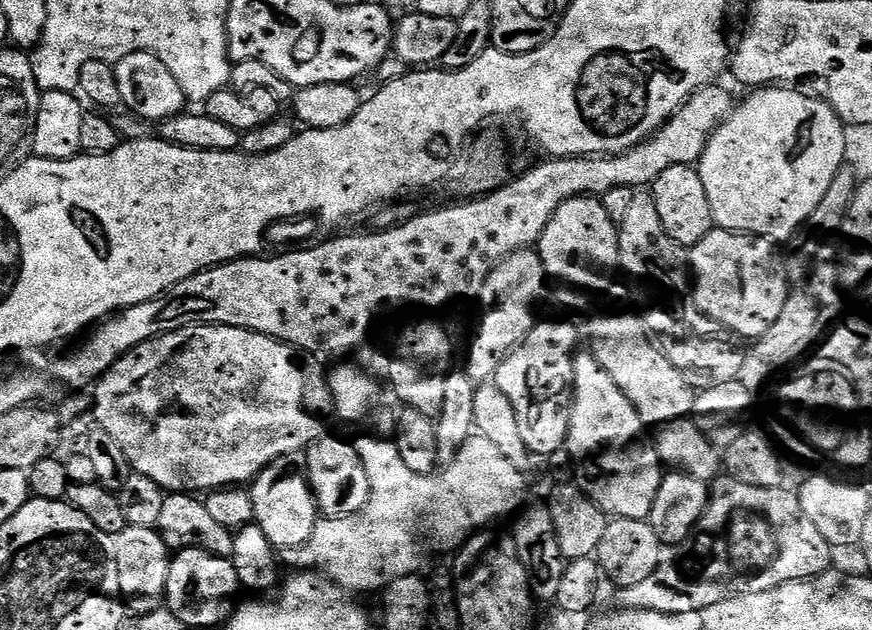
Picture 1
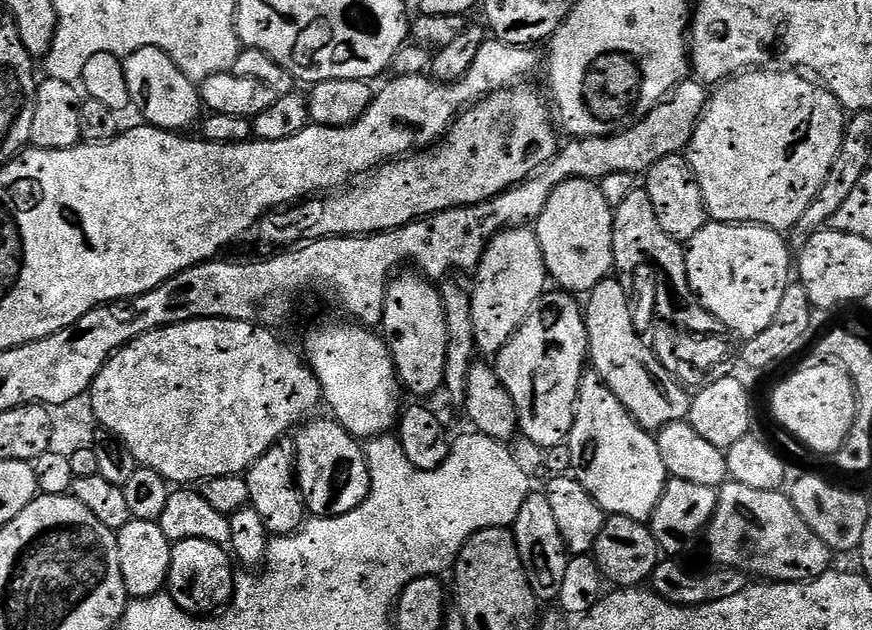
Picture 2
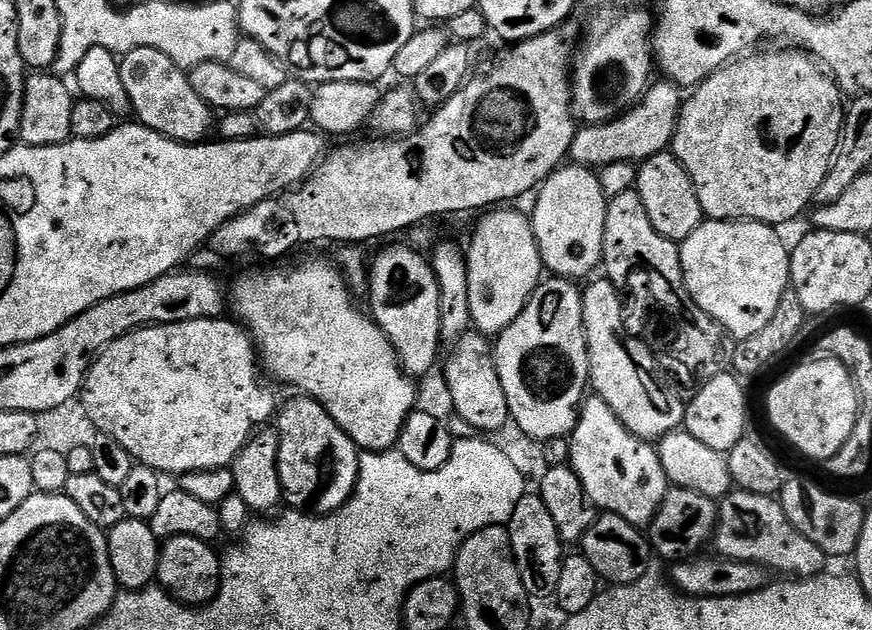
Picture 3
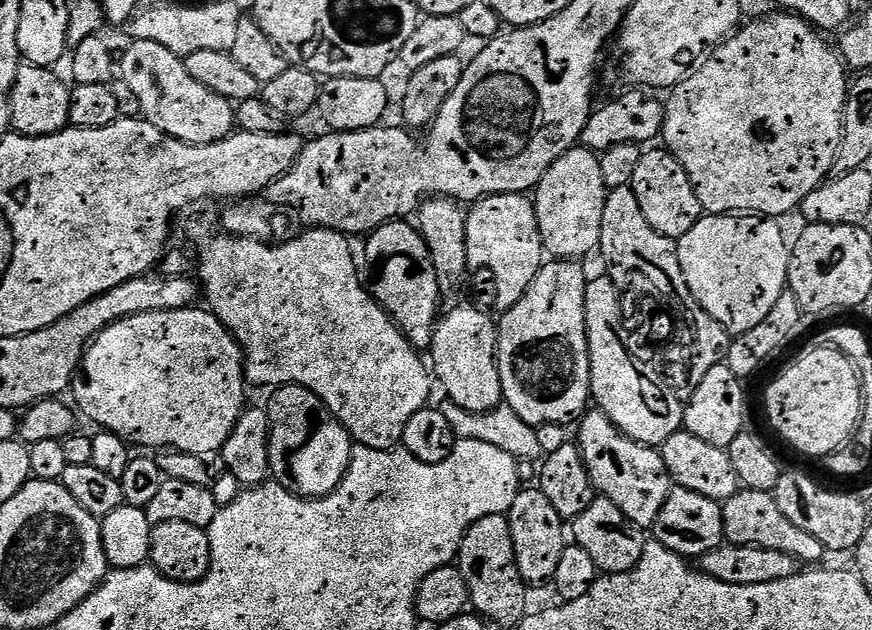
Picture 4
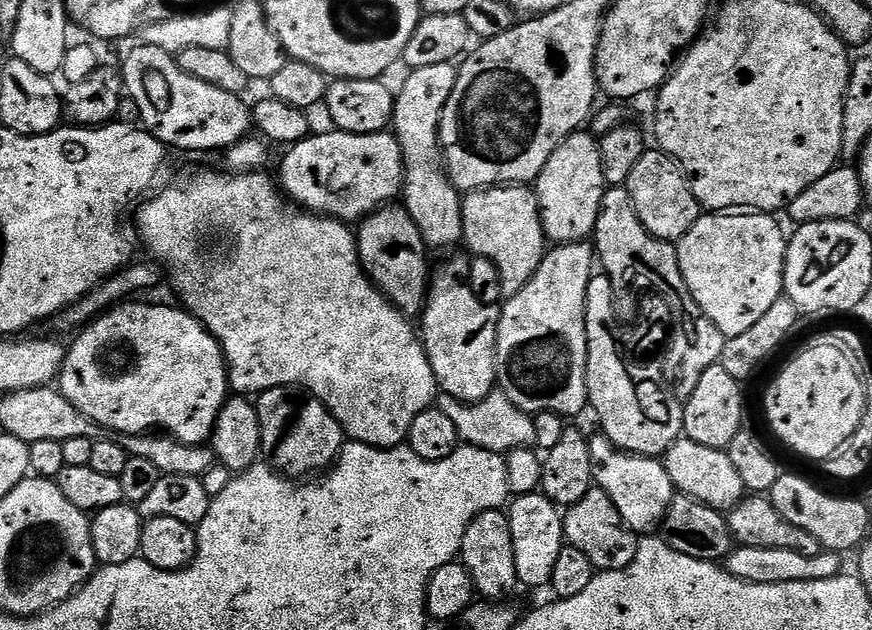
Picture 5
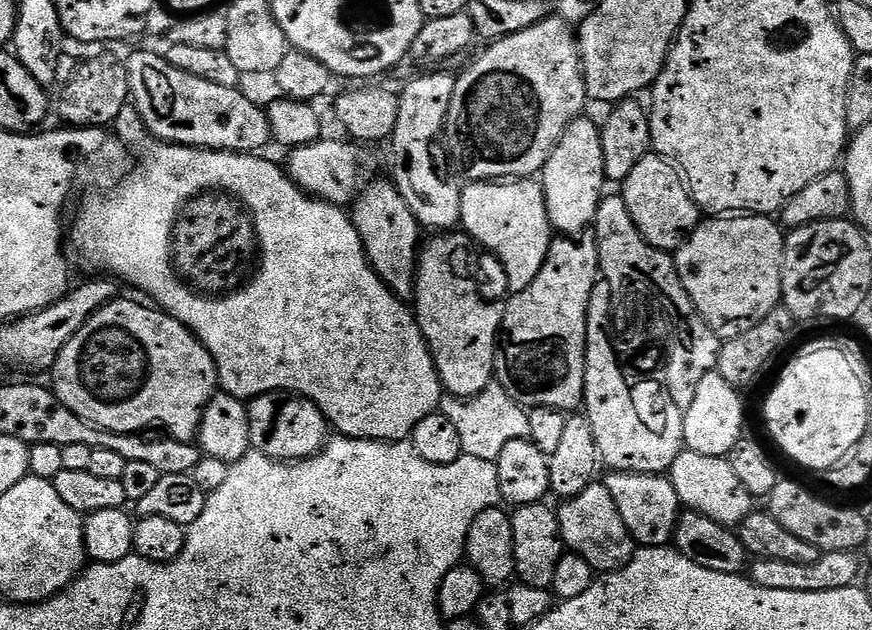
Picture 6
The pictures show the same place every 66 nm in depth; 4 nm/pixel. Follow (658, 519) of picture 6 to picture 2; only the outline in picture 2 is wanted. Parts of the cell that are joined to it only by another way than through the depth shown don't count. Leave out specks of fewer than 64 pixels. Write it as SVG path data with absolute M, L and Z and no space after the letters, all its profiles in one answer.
M585 371L584 377L580 379L580 392L576 396L576 417L566 443L572 455L572 468L576 479L592 495L594 502L605 514L625 516L641 522L651 521L670 479L666 462L662 462L657 437L649 429L640 426L595 371Z

